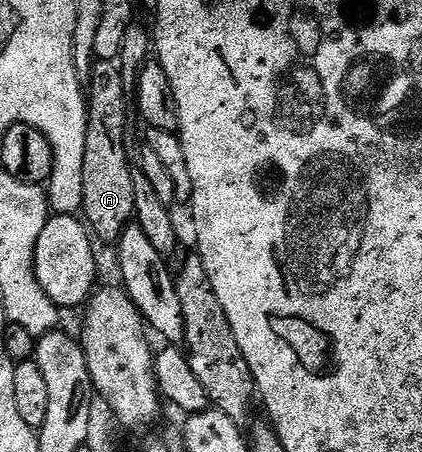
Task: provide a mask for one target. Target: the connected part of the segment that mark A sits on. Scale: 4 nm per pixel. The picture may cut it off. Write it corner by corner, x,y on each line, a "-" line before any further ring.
108,59
97,60
88,80
86,108
88,133
84,141
84,201
81,214
89,230
103,244
109,245
117,244
126,227
132,223
136,205
136,197
132,197
132,173
130,172
132,160
126,156
126,95
128,95
128,88
124,85
121,66

